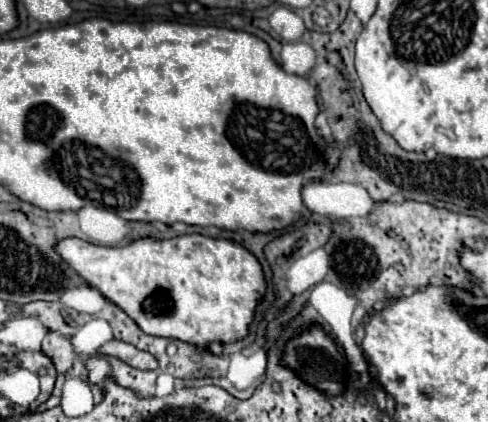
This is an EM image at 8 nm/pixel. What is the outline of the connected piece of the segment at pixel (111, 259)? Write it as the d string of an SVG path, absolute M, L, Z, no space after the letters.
M185 234L177 238L139 238L127 246L95 246L79 238L63 238L55 244L57 254L81 278L97 288L107 300L125 310L145 334L179 338L181 342L205 348L207 342L235 342L247 334L255 306L265 292L263 270L257 258L241 244L217 240L203 234Z

